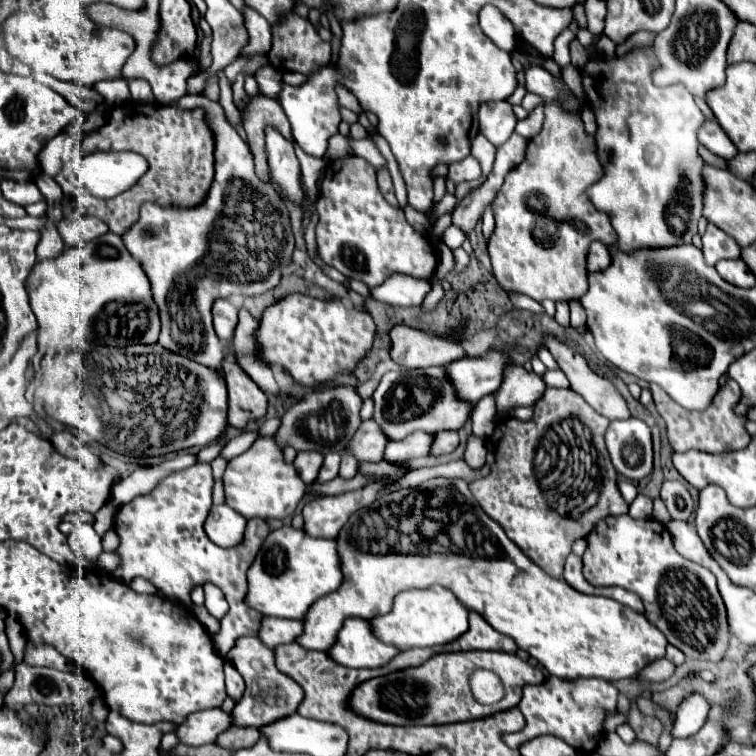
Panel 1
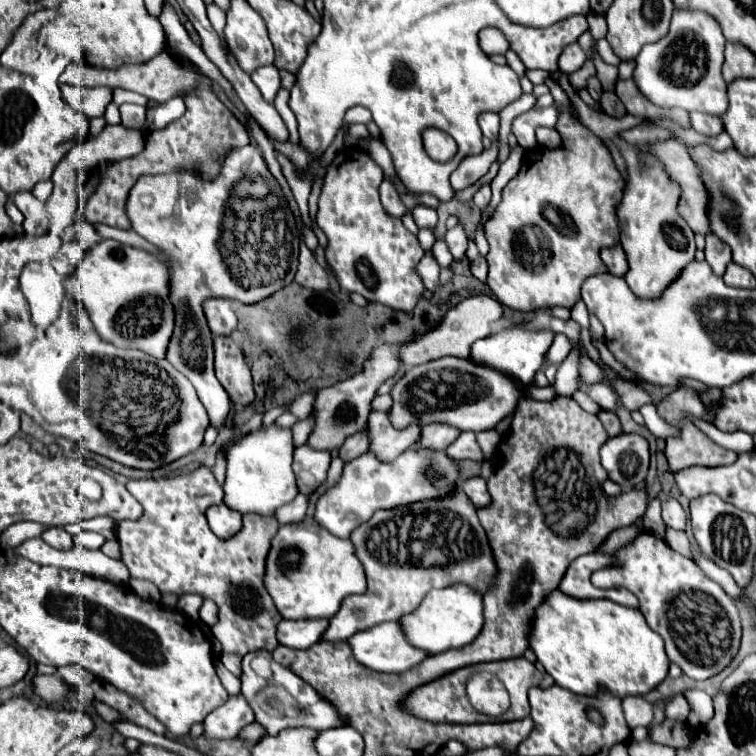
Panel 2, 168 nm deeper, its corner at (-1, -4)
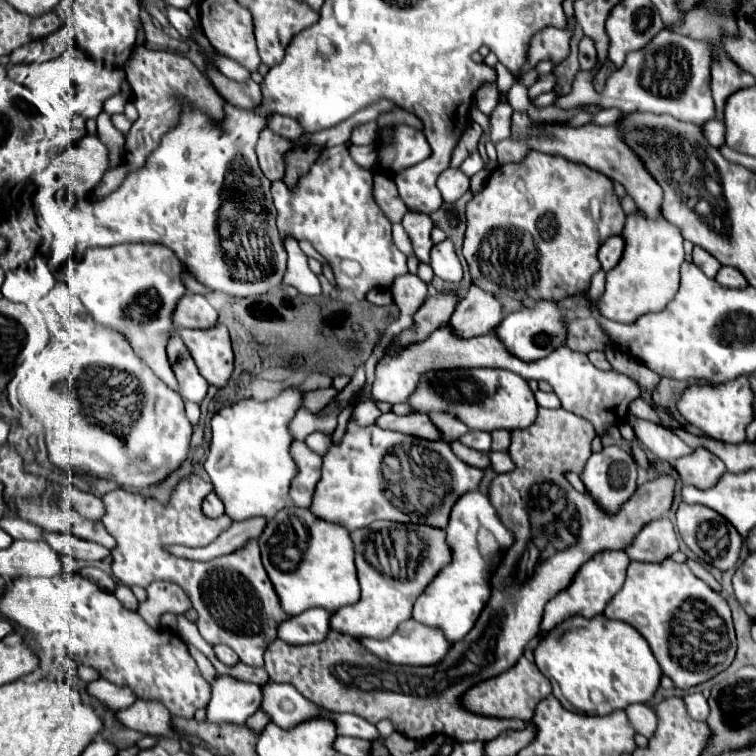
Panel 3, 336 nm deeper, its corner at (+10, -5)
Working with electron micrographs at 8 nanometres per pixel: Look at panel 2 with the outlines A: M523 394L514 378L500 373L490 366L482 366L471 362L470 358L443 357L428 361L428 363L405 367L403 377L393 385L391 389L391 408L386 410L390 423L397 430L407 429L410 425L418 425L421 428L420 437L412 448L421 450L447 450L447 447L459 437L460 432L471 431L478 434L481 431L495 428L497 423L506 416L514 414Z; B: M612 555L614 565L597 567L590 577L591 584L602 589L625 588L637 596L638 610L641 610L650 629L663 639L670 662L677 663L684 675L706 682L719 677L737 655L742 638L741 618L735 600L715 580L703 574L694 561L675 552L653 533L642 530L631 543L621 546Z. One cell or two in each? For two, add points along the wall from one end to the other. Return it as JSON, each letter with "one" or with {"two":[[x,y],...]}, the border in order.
{"A":{"two":[[421,428],[426,424],[443,422],[453,425],[459,432]]},"B":"one"}

